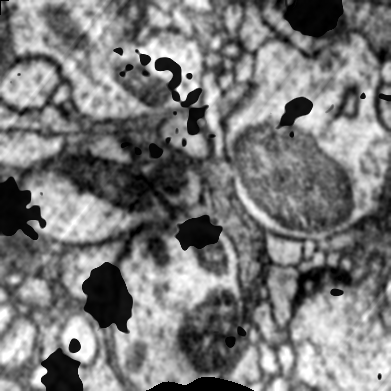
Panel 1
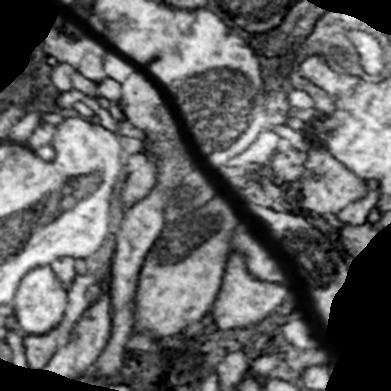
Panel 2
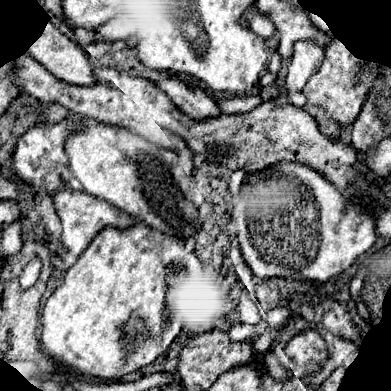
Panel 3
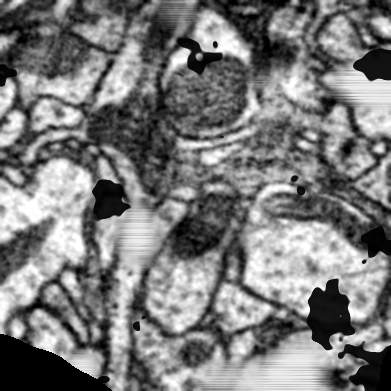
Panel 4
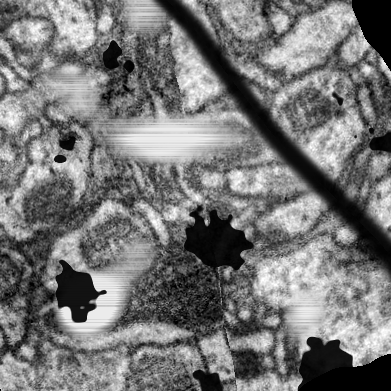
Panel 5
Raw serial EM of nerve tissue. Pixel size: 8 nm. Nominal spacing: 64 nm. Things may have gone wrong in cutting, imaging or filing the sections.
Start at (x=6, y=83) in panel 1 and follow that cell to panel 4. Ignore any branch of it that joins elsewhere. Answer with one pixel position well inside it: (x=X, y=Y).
(x=55, y=345)

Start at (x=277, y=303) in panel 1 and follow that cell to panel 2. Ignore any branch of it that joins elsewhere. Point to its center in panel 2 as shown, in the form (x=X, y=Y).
(x=290, y=164)

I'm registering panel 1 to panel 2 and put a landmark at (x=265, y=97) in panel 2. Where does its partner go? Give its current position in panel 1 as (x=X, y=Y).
(x=334, y=229)

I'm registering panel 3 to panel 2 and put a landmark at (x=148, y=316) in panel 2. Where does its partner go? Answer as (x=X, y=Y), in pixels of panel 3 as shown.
(x=80, y=124)

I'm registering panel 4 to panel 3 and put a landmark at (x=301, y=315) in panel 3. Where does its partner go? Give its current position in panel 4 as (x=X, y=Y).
(x=296, y=55)

